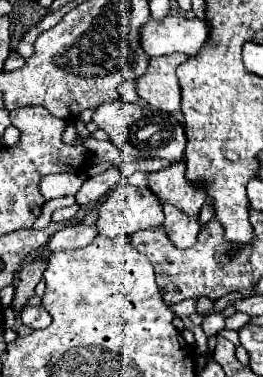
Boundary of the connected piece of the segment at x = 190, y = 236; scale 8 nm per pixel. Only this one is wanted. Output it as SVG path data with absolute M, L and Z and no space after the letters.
M164 205L164 229L168 239L172 239L174 247L188 249L196 243L196 235L200 231L196 217L186 217L180 209L172 205Z

